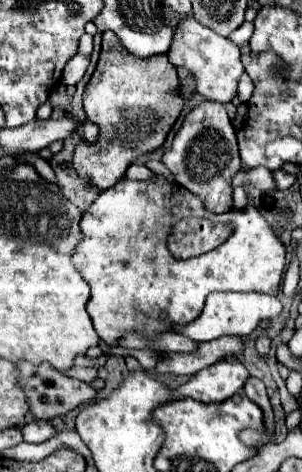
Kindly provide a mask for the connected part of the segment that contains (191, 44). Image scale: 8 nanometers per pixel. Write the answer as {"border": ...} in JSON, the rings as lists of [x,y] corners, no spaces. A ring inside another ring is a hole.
{"border":[[[194,17],[182,19],[182,23],[176,29],[172,47],[168,51],[168,59],[174,67],[184,67],[190,71],[196,79],[196,91],[204,95],[204,99],[230,103],[236,97],[238,81],[244,73],[242,61],[240,61],[240,49],[230,39],[214,35],[212,29],[200,25]]]}

